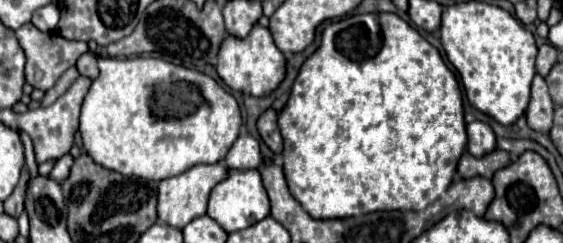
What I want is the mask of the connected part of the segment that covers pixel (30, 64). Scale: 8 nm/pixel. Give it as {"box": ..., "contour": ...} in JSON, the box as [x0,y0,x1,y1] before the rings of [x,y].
{"box":[16,24,88,92],"contour":[[[24,24],[20,30],[16,30],[16,36],[26,54],[26,82],[44,92],[50,90],[56,84],[56,80],[62,76],[62,72],[74,66],[76,60],[88,50],[86,42],[72,42],[62,38],[58,32],[42,32],[32,24]]]}

